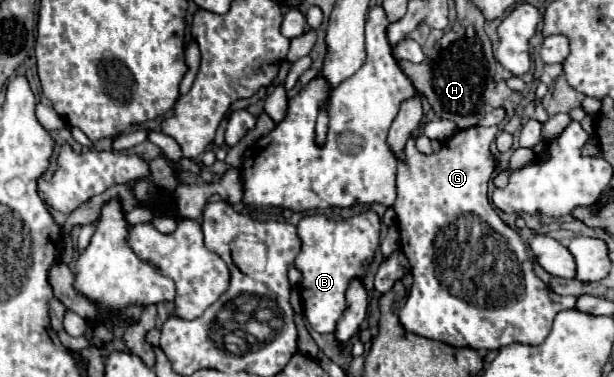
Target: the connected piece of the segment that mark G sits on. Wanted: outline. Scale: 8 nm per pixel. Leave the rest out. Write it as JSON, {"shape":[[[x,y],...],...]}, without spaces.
{"shape":[[[474,125],[460,129],[448,139],[434,155],[422,155],[414,139],[406,143],[406,163],[398,163],[398,197],[392,209],[398,215],[398,231],[402,237],[402,253],[410,261],[410,273],[414,277],[412,289],[404,307],[400,309],[400,323],[422,337],[436,339],[454,347],[470,349],[500,349],[514,341],[538,345],[546,339],[552,319],[562,309],[574,309],[576,297],[560,297],[552,301],[550,289],[540,281],[530,265],[530,275],[524,273],[528,261],[528,249],[516,229],[512,229],[498,215],[490,201],[488,185],[494,179],[498,159],[490,147],[496,139],[498,127]]]}

